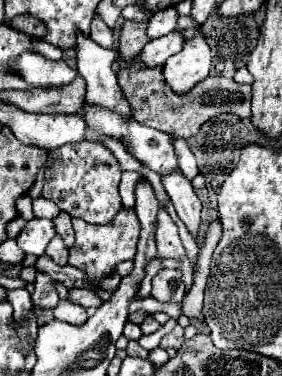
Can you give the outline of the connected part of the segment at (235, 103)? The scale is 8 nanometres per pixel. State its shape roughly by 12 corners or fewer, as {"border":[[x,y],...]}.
{"border":[[122,68],[134,120],[194,136],[222,112],[250,118],[250,86],[206,78],[174,96],[160,68]]}

